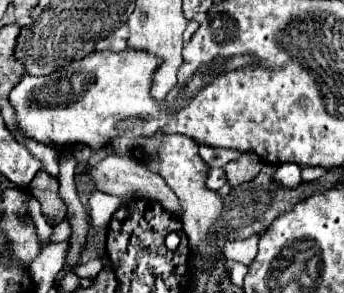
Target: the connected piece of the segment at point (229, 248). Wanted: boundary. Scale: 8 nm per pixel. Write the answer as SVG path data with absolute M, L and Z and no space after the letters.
M255 234L248 239L238 241L223 239L223 254L226 254L227 260L242 262L242 264L248 266L257 254L259 239L260 234Z

